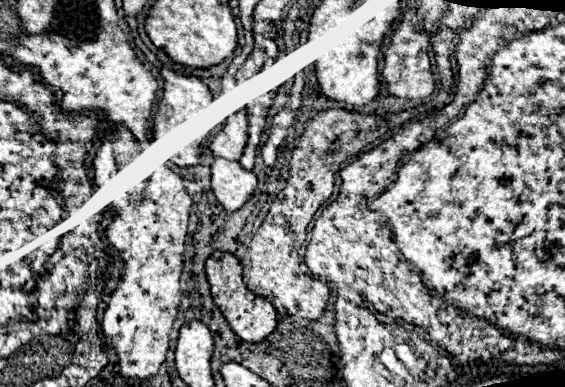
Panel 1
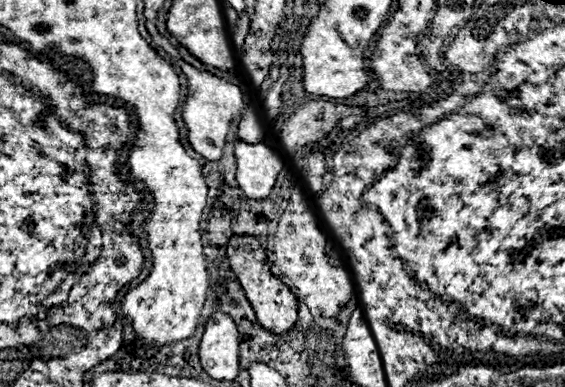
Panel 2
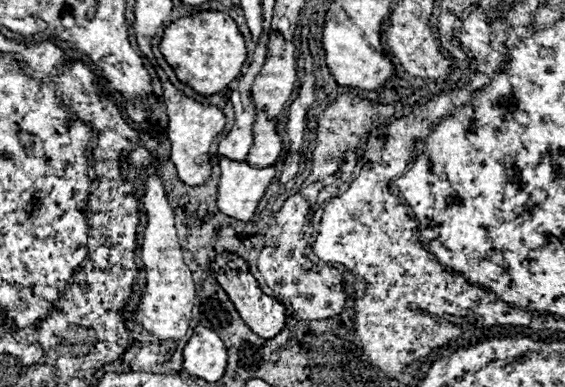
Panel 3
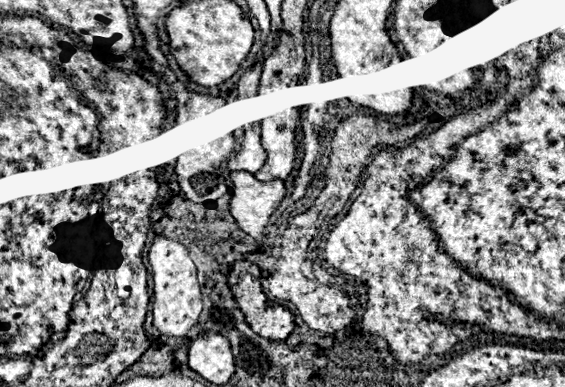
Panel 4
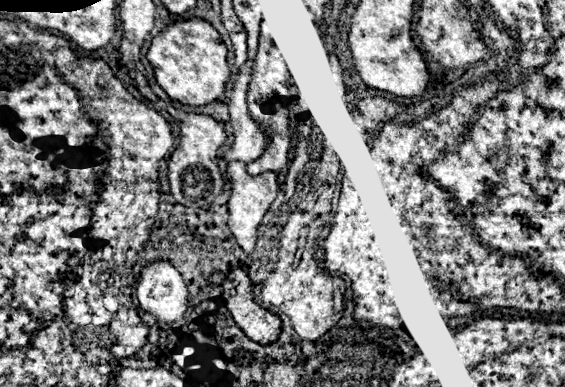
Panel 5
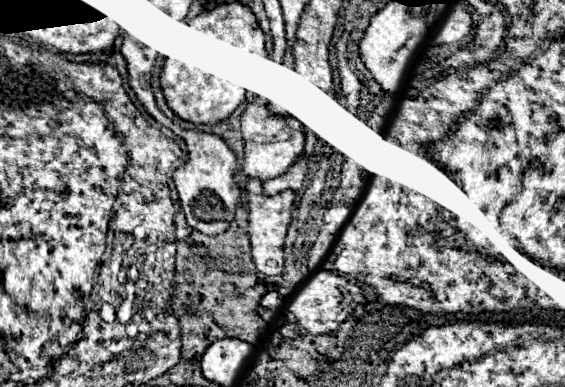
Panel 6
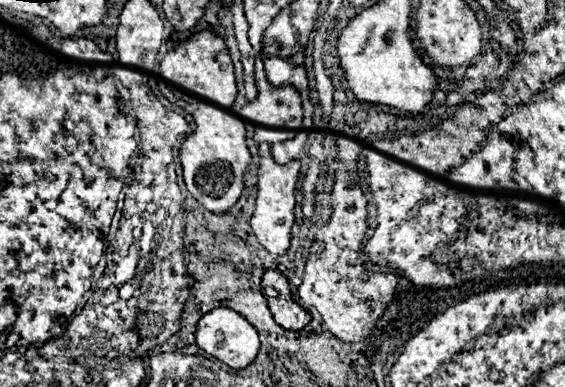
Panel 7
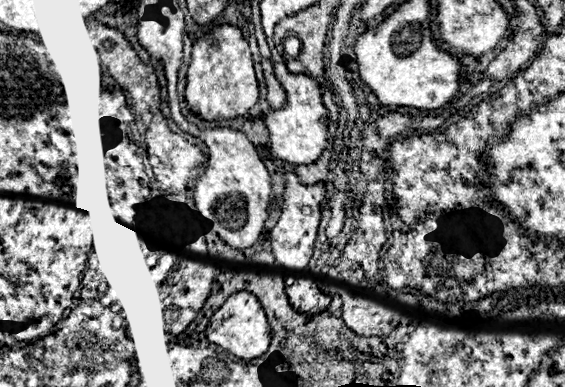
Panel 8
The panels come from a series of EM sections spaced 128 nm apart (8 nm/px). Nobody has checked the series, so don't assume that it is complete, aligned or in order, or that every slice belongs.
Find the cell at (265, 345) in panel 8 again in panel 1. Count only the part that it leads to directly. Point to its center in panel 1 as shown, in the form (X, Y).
(193, 345)

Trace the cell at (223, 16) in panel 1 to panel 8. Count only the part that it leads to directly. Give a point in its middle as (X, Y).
(221, 78)

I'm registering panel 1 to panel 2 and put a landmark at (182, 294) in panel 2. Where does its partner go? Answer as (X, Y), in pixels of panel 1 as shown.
(167, 310)

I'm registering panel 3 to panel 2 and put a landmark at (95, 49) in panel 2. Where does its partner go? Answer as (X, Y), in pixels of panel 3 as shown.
(90, 59)

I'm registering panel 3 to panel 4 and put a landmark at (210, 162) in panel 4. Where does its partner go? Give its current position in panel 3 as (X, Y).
(205, 150)

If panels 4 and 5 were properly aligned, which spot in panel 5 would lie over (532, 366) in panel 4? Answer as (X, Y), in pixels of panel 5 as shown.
(532, 345)

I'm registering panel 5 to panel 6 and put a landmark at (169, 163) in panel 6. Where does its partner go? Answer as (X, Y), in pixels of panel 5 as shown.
(162, 147)

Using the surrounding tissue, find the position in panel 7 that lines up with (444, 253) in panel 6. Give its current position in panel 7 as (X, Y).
(462, 231)

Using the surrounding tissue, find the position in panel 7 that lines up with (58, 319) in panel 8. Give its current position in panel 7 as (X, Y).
(74, 320)

